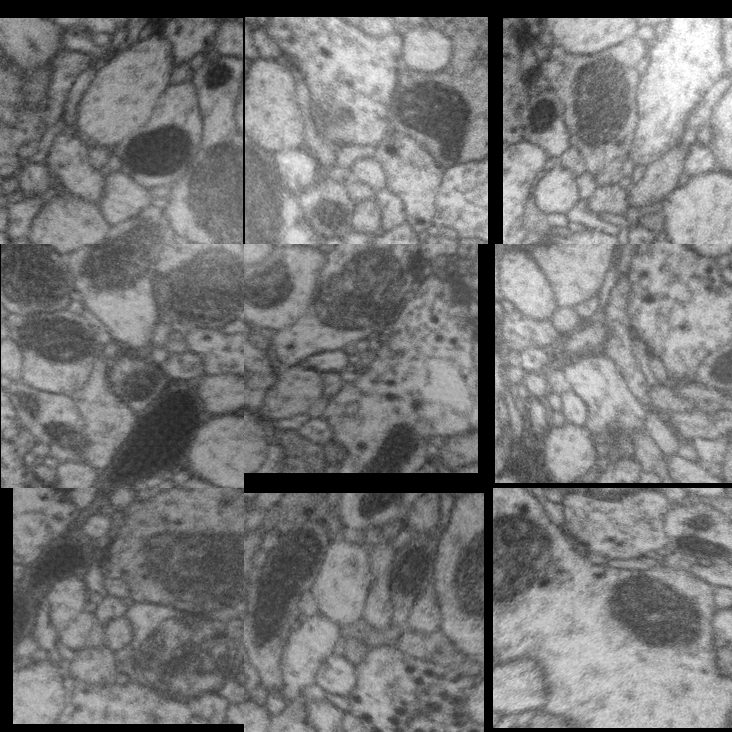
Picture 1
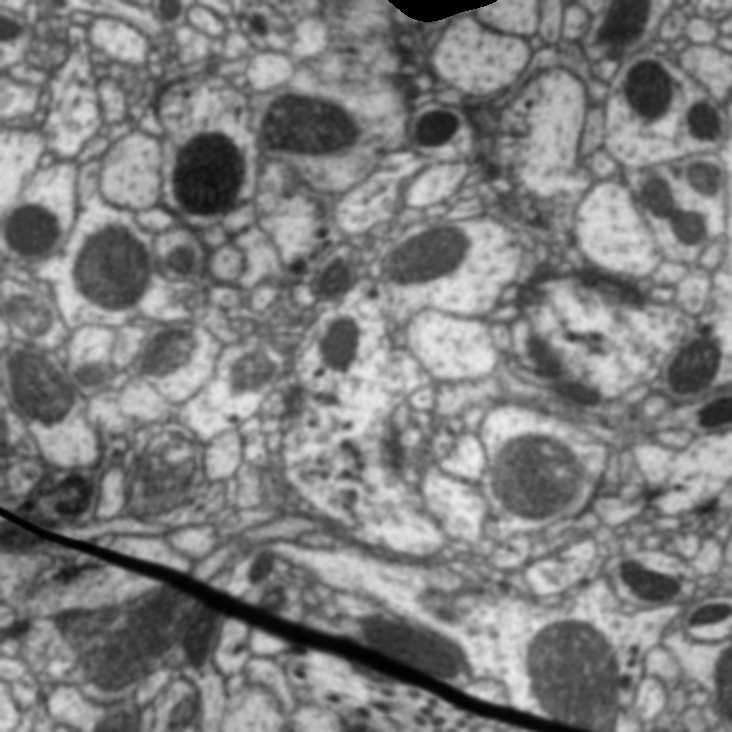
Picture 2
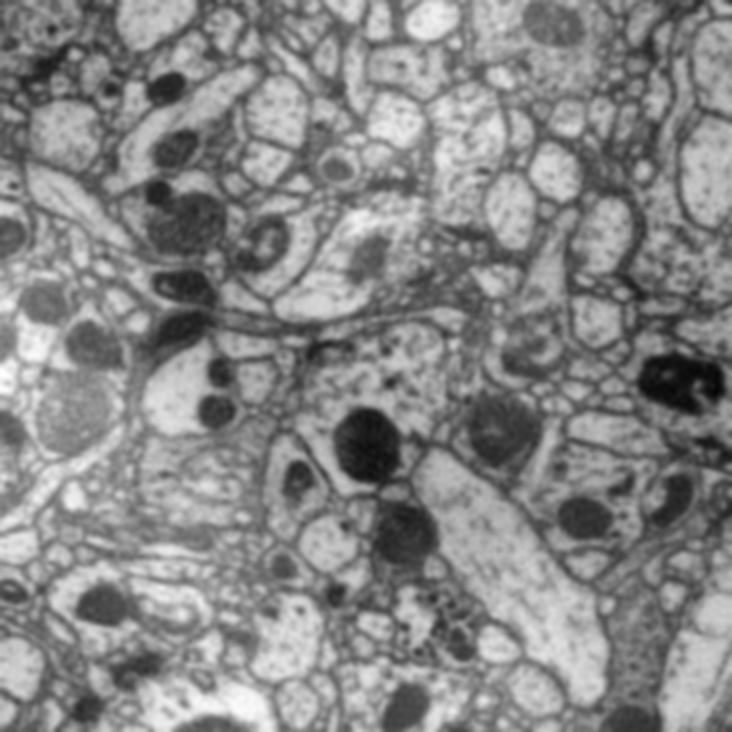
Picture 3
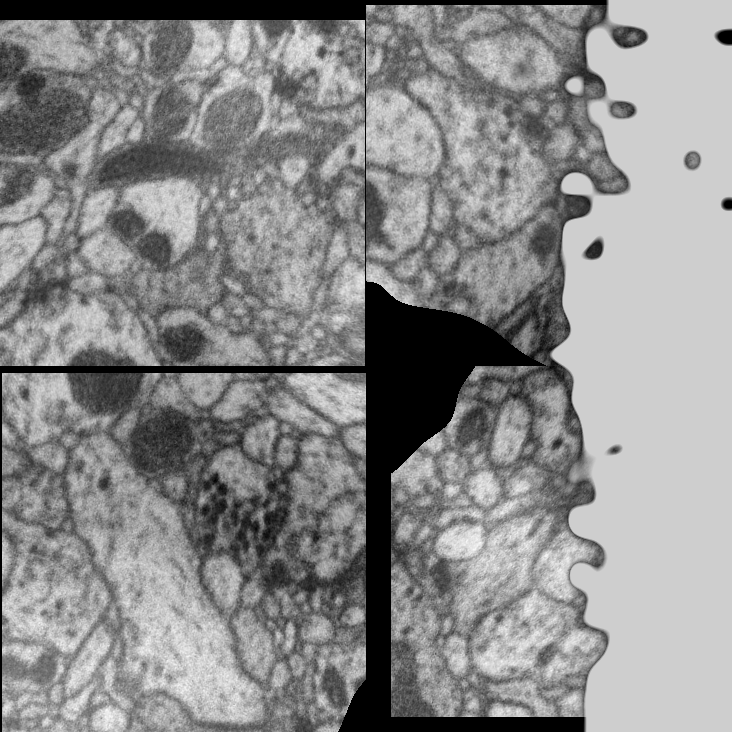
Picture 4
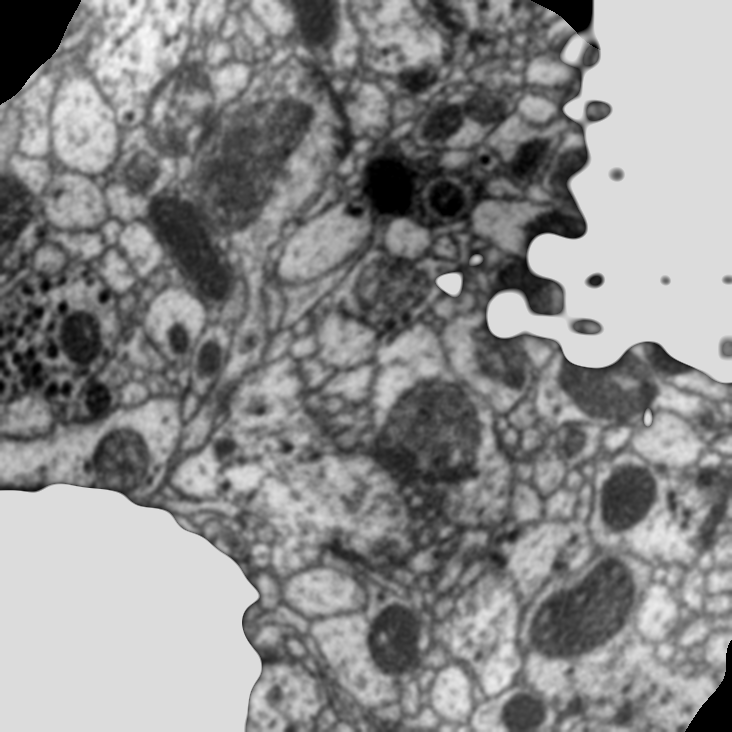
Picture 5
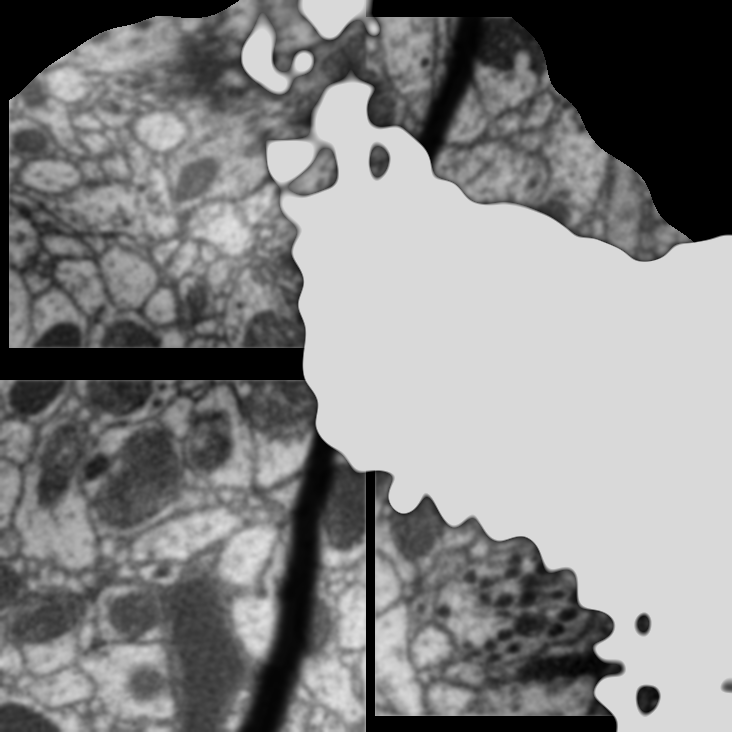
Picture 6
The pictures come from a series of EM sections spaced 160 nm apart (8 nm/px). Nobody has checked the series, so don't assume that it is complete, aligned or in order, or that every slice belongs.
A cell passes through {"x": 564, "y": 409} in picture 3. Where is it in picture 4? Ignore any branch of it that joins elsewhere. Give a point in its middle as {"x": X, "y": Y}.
{"x": 55, "y": 596}

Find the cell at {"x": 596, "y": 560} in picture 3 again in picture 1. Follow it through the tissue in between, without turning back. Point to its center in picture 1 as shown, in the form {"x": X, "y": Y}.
{"x": 728, "y": 575}

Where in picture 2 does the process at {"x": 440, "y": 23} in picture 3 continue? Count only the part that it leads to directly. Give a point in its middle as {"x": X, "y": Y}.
{"x": 268, "y": 70}

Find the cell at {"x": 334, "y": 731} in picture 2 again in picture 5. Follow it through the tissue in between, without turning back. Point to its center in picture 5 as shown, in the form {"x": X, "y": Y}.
{"x": 48, "y": 259}

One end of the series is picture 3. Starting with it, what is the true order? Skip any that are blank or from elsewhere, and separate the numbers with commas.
3, 4, 6, 1, 5, 2

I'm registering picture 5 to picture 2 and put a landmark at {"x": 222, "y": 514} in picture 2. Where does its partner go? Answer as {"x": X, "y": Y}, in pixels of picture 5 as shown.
{"x": 287, "y": 340}

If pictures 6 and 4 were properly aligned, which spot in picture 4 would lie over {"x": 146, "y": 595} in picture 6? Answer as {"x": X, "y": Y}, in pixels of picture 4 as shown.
{"x": 153, "y": 124}

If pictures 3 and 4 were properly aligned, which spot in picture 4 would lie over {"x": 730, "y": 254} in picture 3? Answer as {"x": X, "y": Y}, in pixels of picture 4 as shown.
{"x": 454, "y": 199}

